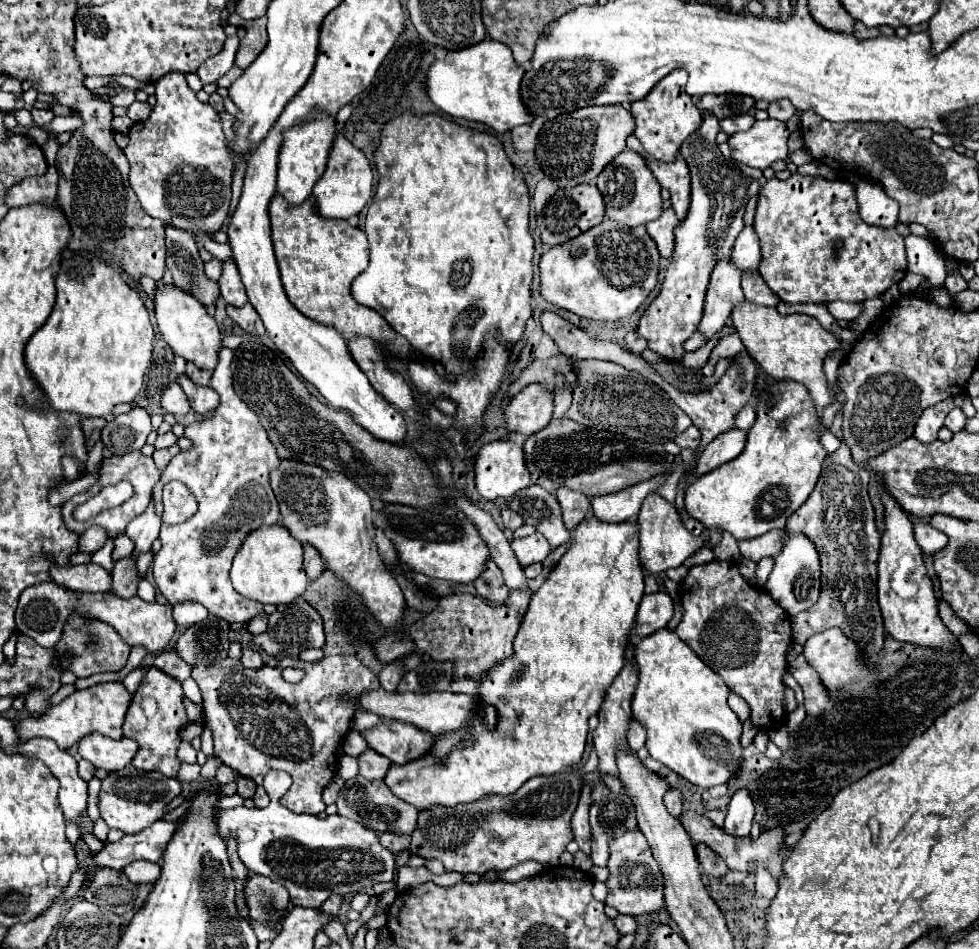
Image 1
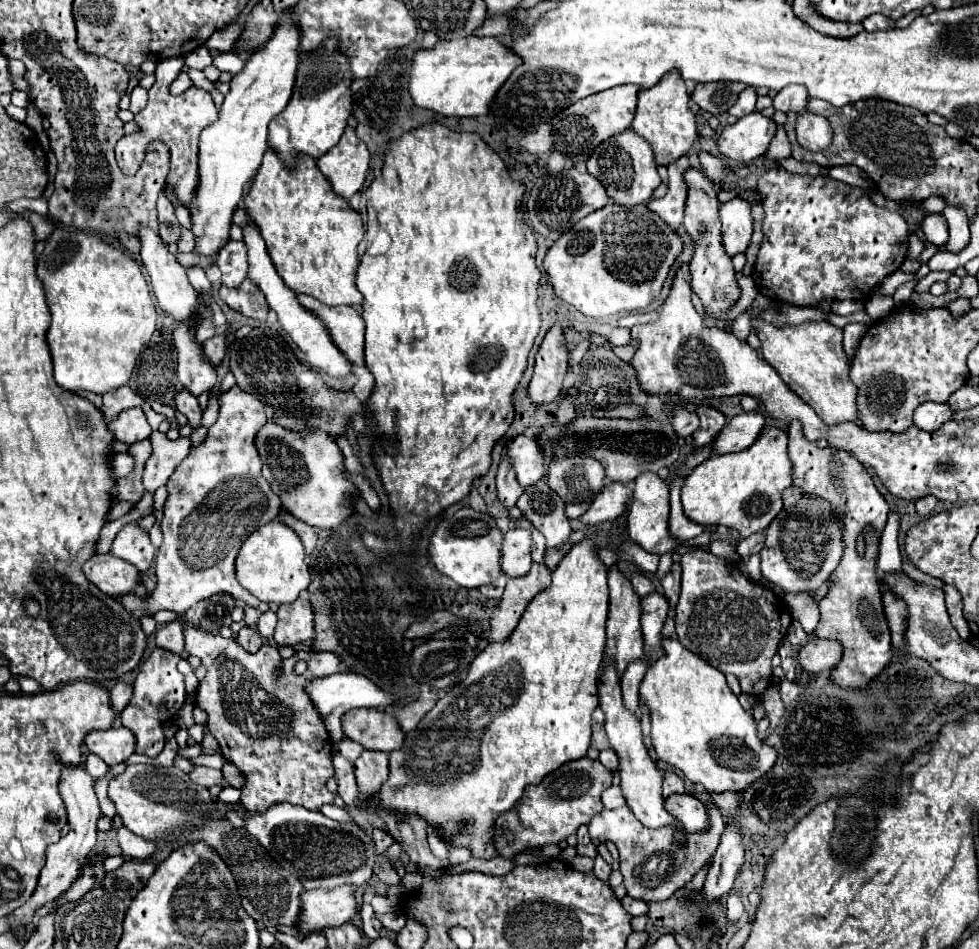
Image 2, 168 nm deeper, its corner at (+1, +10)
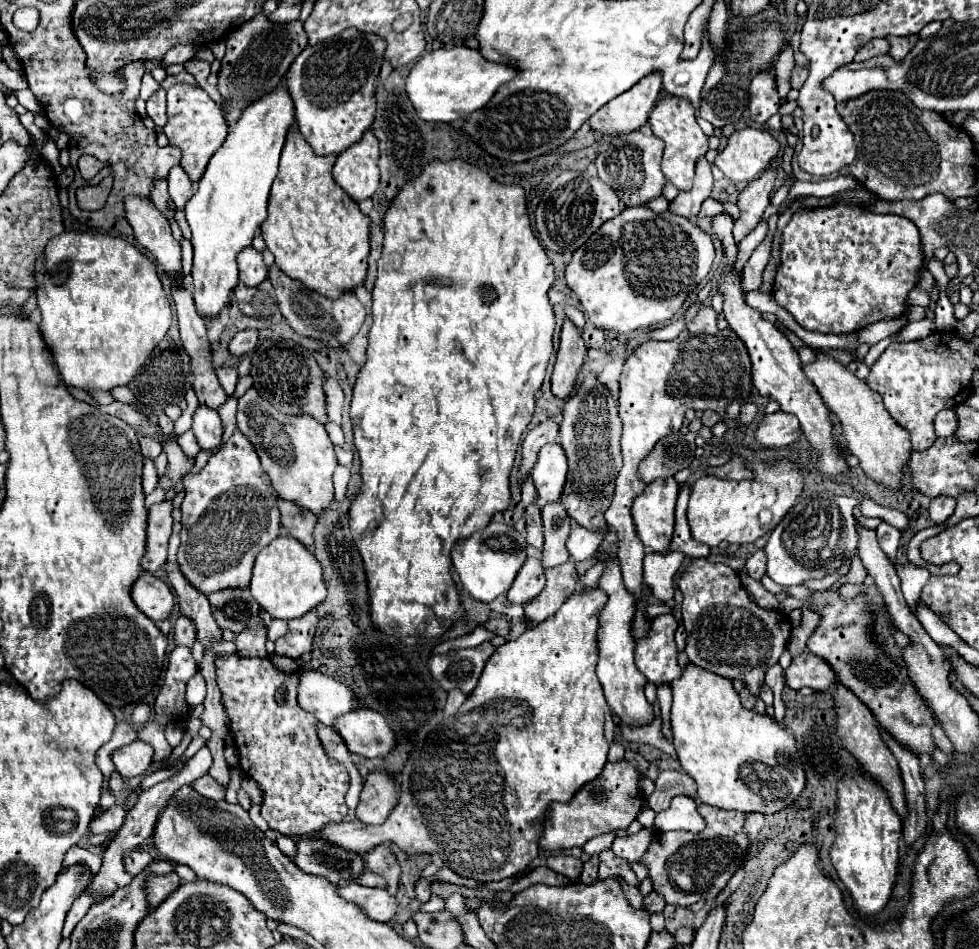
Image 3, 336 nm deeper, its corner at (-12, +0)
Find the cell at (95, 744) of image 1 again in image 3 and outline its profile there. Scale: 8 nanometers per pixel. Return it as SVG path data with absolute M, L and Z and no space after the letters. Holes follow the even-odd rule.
M141 740L113 752L113 764L123 778L143 776L153 762L153 748Z

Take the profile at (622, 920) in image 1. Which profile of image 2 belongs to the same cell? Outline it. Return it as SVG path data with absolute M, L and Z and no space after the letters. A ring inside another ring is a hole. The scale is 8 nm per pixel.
M628 896L622 898L622 908L624 908L626 912L630 912L632 916L644 916L644 914L648 912L648 904L646 904L646 902L634 900L634 898L628 898Z

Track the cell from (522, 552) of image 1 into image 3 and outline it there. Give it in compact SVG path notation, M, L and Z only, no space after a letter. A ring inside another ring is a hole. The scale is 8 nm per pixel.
M529 556L527 562L523 564L523 568L519 570L511 590L507 592L507 600L511 604L525 604L531 598L539 596L543 588L545 588L543 566L541 566L541 562L537 558Z

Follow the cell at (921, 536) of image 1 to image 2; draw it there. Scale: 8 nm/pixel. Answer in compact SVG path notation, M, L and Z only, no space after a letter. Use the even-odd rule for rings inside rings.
M920 498L920 500L916 500L916 512L918 512L918 516L924 520L924 518L928 518L930 516L930 512L936 508L936 500L934 498Z

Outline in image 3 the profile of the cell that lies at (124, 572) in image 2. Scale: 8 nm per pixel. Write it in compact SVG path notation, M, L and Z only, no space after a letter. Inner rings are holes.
M149 572L139 576L139 580L135 582L135 586L131 590L131 596L133 596L137 608L143 610L153 622L167 620L175 606L171 588Z

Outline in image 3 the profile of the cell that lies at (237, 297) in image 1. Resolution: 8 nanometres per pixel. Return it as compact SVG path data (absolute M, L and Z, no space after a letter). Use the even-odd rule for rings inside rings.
M251 246L245 248L243 252L239 252L237 264L239 264L239 280L247 286L257 286L267 278L267 268L263 264L263 256L261 256L261 252L257 252Z

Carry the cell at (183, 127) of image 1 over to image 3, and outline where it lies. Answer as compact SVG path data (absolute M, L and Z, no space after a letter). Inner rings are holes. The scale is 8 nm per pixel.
M177 82L167 90L167 118L165 134L173 146L181 150L181 166L189 174L193 182L197 182L211 156L217 152L217 148L223 144L229 132L227 120L223 120L221 108L211 100L211 96L201 88L187 82Z

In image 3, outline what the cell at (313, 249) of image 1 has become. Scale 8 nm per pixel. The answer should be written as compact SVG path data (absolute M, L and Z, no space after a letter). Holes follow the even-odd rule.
M299 130L287 134L287 142L281 152L279 174L271 186L269 216L261 224L263 240L267 248L275 254L275 264L291 278L301 280L307 288L327 296L337 298L343 290L353 290L357 284L365 282L367 258L369 258L369 216L361 214L357 202L335 184L331 168L337 156L317 156L313 148L301 138Z

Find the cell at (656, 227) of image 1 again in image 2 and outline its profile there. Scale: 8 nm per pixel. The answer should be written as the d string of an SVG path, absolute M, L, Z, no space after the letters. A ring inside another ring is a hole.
M682 156L674 166L668 166L668 194L664 198L652 200L648 204L650 210L654 210L672 230L678 230L682 224L682 214L684 214L684 202L686 202L686 182L684 182L684 172L690 168L690 162L686 156Z

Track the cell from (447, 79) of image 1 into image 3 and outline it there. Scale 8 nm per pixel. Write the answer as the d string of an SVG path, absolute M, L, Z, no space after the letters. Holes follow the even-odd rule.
M467 46L439 48L433 52L425 52L415 62L407 76L405 92L419 118L427 122L455 122L483 108L497 92L497 88L501 84L511 82L513 76L515 68L507 64L493 64L473 48Z

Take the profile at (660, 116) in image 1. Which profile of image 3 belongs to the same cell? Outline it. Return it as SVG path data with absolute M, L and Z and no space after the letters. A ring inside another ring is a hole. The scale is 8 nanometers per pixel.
M667 96L655 104L655 108L649 116L649 124L651 124L653 134L665 142L665 154L663 154L665 178L669 182L673 182L677 190L691 190L693 174L695 174L695 160L709 150L707 136L701 130L701 126L697 124L693 104L687 98Z

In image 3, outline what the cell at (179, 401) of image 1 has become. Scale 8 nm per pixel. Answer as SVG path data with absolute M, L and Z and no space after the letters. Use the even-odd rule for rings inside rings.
M199 406L193 414L191 430L193 430L195 440L197 440L201 450L213 452L219 448L223 426L221 426L221 418L215 410L211 410L207 406Z

